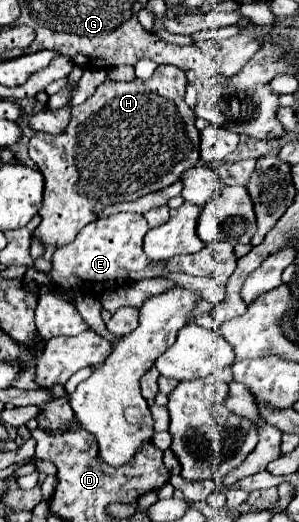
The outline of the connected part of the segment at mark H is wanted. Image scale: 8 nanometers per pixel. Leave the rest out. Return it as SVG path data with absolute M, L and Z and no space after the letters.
M158 65L158 69L154 71L154 75L146 81L142 79L136 79L132 83L122 83L122 81L104 81L96 93L86 99L82 105L74 105L70 107L72 111L72 119L66 127L66 131L62 135L50 135L46 131L38 131L32 139L30 139L30 157L32 161L36 163L36 167L40 169L40 173L44 175L46 179L46 189L44 189L44 201L42 201L42 209L40 209L40 215L42 215L42 223L38 225L38 229L34 231L34 239L38 239L44 247L52 245L52 247L64 247L66 243L72 243L78 235L78 231L88 225L90 221L96 221L98 219L98 213L106 207L106 205L112 205L112 203L124 203L124 201L134 201L134 199L140 199L142 195L148 195L148 193L154 193L154 191L160 191L168 185L172 185L174 181L180 179L182 171L188 171L190 167L194 167L198 161L200 161L200 133L196 131L194 127L194 111L186 105L184 101L184 93L186 93L186 75L182 69L174 67L174 65Z

